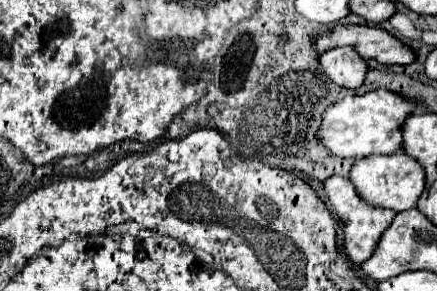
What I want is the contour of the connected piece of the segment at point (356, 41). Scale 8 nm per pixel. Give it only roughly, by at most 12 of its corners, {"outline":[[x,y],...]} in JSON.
{"outline":[[335,25],[319,53],[351,45],[363,59],[411,65],[415,51],[381,27]]}

